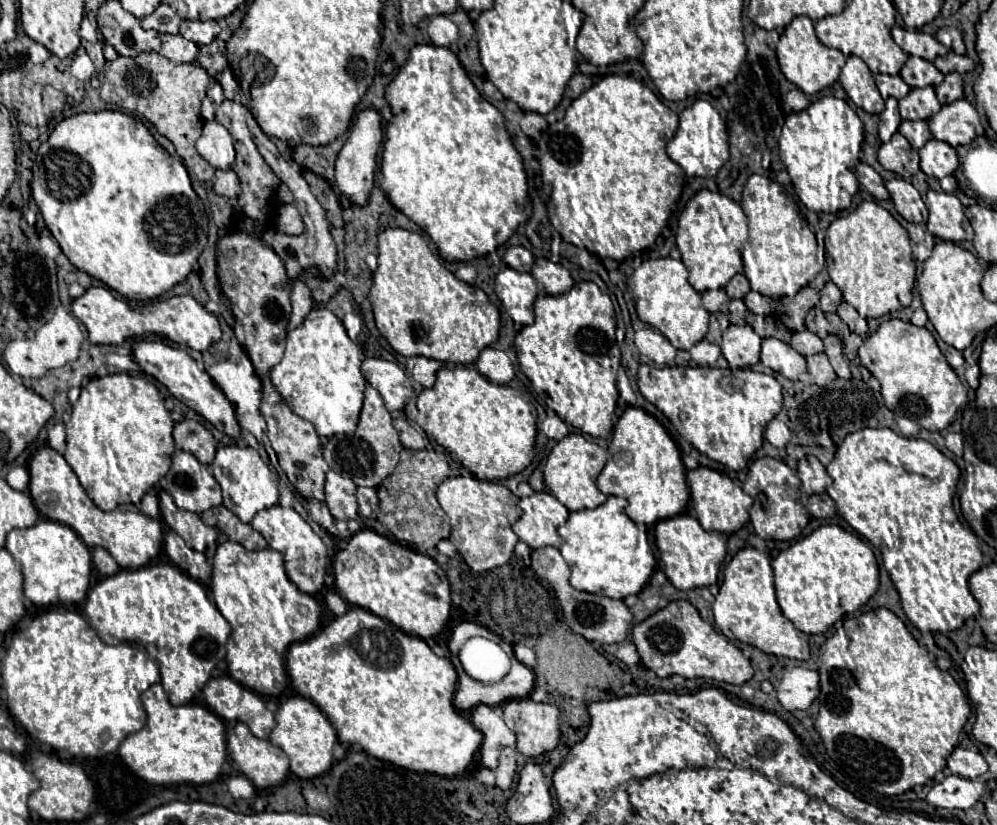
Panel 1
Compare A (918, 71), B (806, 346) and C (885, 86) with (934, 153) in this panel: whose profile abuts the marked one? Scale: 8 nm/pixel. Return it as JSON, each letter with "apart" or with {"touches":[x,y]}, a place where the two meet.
{"A":"apart","B":"apart","C":"apart"}

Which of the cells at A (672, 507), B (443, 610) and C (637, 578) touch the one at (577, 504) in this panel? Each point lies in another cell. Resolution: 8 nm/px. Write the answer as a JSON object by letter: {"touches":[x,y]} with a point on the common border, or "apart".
{"A":{"touches":[599,474]},"B":"apart","C":{"touches":[591,508]}}

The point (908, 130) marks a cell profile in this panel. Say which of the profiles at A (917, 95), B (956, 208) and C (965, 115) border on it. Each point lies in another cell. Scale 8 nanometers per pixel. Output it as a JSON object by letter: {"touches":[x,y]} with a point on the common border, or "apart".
{"A":{"touches":[914,120]},"B":"apart","C":{"touches":[929,128]}}

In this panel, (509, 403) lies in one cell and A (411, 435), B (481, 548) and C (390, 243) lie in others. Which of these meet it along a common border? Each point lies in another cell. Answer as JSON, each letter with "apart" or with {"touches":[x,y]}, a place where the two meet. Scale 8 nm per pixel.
{"A":{"touches":[420,430]},"B":{"touches":[485,479]},"C":{"touches":[459,365]}}

